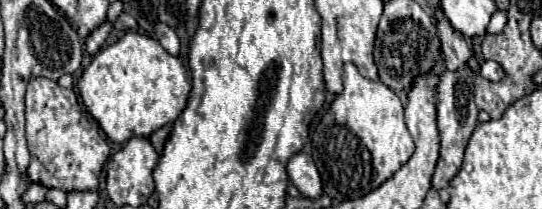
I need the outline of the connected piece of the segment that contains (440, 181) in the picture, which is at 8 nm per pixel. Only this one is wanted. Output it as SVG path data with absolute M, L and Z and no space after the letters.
M466 66L464 70L450 72L446 70L440 74L440 84L438 84L438 130L440 130L440 158L436 164L436 172L432 178L432 188L438 192L450 184L450 180L456 176L456 172L462 166L464 160L464 150L468 146L468 140L474 132L474 126L478 124L478 108L474 104L474 68Z

